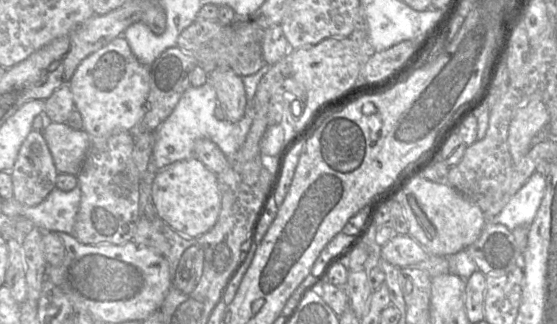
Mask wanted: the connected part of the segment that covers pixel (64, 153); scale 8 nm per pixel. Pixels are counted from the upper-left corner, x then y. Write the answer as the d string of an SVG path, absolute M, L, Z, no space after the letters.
M49 123L42 130L42 133L52 154L58 173L77 176L91 146L92 138L88 133L84 130L75 130L66 123Z

